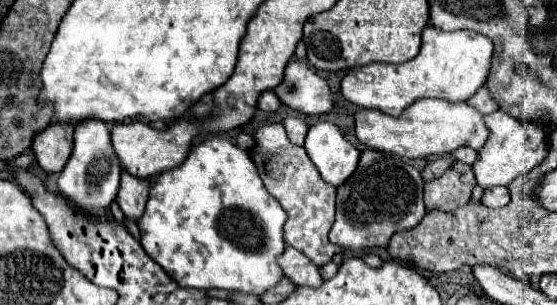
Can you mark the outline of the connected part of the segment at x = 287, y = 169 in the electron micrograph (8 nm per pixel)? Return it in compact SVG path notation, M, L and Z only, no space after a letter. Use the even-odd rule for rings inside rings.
M282 123L267 125L255 130L255 146L251 148L249 156L255 162L267 192L275 196L287 212L287 222L283 226L285 244L303 252L315 266L323 266L335 254L345 252L345 248L331 244L327 238L335 216L335 186L327 184L319 176L317 168L313 166L303 148L289 142Z

